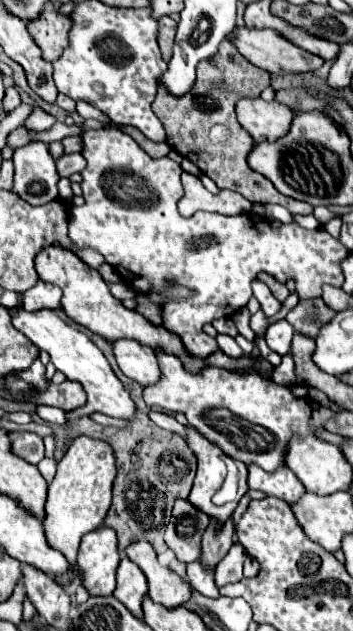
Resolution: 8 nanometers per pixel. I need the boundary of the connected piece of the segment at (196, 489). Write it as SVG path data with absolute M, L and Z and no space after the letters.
M151 411L149 415L151 415L151 419L155 421L155 425L159 425L159 427L163 427L163 429L169 429L169 431L173 431L173 433L177 433L177 435L181 435L181 437L185 439L185 443L189 445L189 449L191 449L191 451L195 453L195 457L197 457L197 477L195 477L193 489L191 489L191 493L189 493L189 501L191 501L193 505L197 505L197 509L201 509L203 513L215 517L219 523L223 523L225 519L229 519L231 513L235 511L237 503L231 501L231 503L225 503L225 505L215 505L215 503L211 501L211 497L213 497L215 491L221 487L221 483L223 483L223 479L225 479L225 475L227 475L227 467L225 467L225 463L223 463L223 459L221 459L221 457L223 457L223 451L221 451L215 443L207 441L207 437L203 437L195 427L191 427L191 425L181 425L175 417L171 417L171 415L167 415L167 413Z

